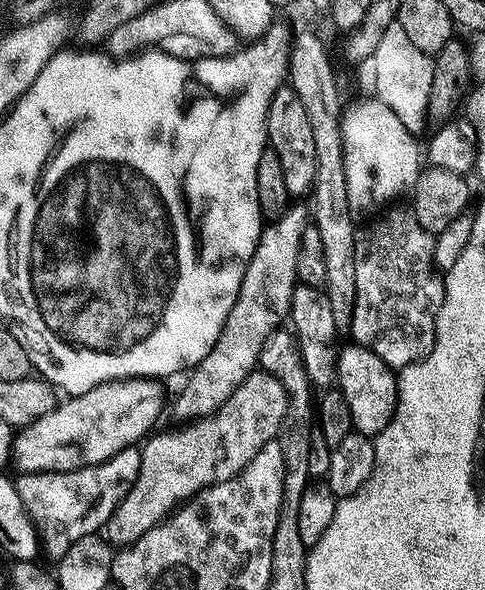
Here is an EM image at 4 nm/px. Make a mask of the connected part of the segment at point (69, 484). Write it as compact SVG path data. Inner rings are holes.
M131 445L99 465L91 465L74 471L40 471L30 475L21 473L16 476L19 501L23 501L23 509L27 509L33 518L33 523L36 524L43 538L44 552L46 549L53 561L61 560L63 553L67 553L69 546L79 541L79 537L96 535L104 528L107 520L112 517L117 506L123 501L123 497L127 497L131 485L135 485L135 477L139 473L140 464L140 450Z

